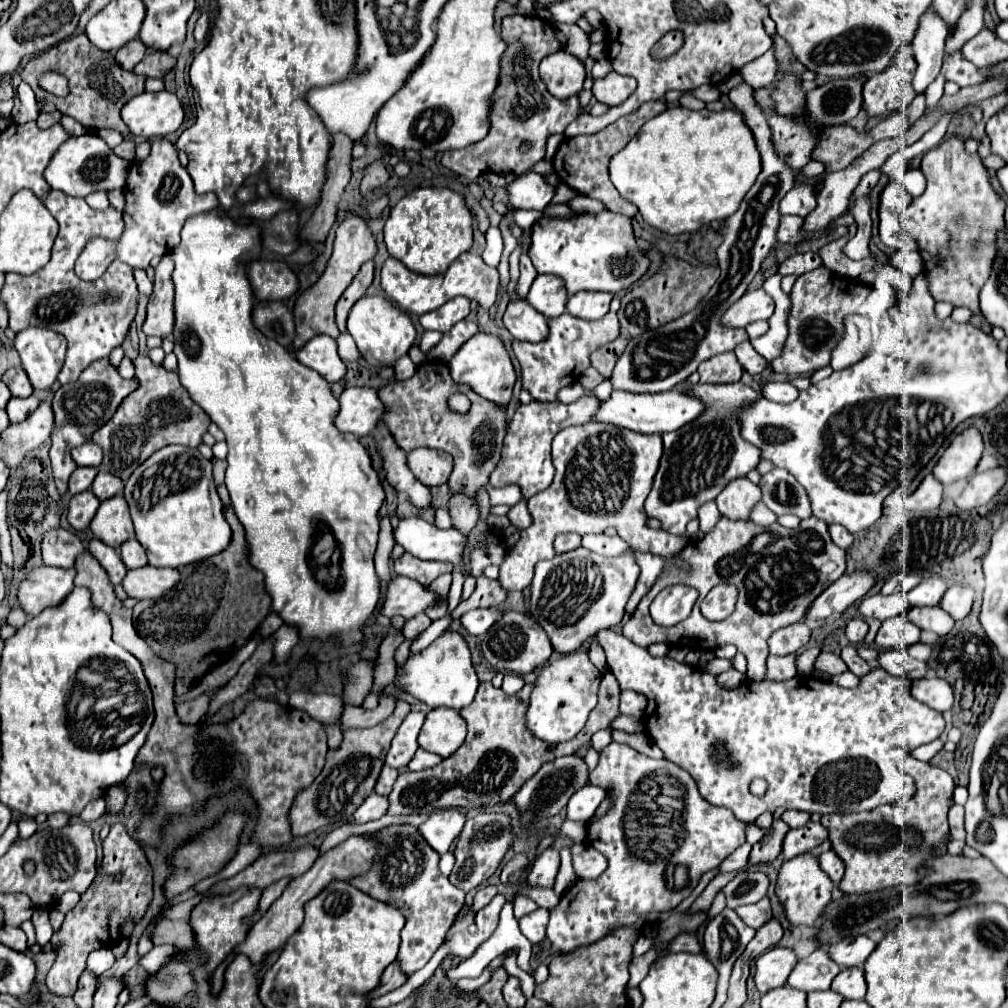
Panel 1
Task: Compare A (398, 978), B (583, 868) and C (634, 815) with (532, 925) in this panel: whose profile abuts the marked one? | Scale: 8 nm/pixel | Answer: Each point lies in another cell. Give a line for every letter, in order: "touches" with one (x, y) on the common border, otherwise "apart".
A: apart
B: apart
C: touches (547, 923)

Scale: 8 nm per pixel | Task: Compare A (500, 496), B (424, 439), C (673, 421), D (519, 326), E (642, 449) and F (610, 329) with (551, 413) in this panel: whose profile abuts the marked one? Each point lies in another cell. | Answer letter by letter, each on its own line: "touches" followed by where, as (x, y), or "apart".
A: touches (506, 486)
B: touches (500, 454)
C: touches (596, 410)
D: apart
E: touches (551, 457)
F: touches (545, 401)

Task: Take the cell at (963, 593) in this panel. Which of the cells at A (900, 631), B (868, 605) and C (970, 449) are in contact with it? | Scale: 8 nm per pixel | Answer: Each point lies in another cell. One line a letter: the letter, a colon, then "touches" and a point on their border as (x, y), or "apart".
A: apart
B: apart
C: apart

